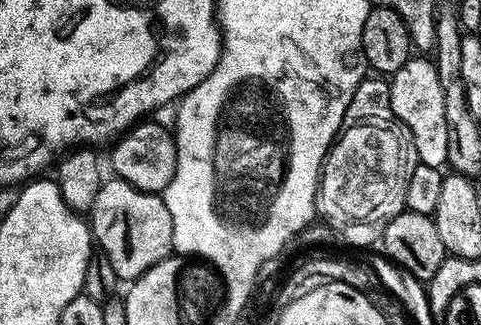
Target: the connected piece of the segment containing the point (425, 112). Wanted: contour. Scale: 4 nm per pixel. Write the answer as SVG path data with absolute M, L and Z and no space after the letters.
M428 56L409 57L408 62L402 64L402 68L398 68L396 74L391 75L390 81L388 82L388 91L390 92L392 115L394 115L402 124L406 124L406 128L410 128L410 136L414 140L414 148L420 157L420 165L443 167L448 160L446 100L444 99L444 89L438 80L435 61Z

